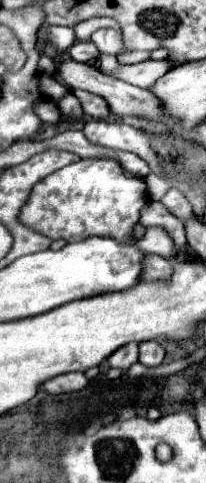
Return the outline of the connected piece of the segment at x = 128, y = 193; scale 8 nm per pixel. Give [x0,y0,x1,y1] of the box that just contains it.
[20,159,148,243]

